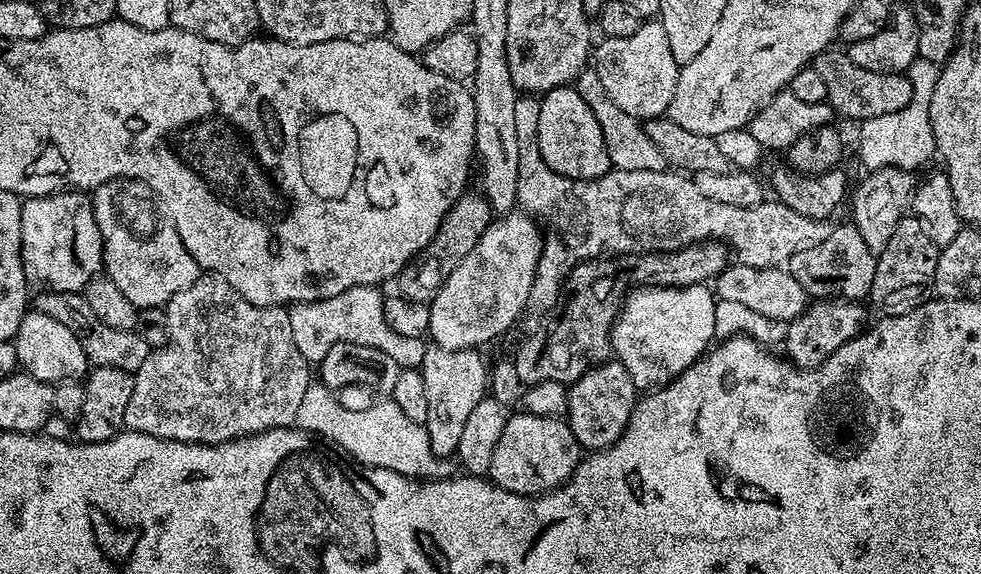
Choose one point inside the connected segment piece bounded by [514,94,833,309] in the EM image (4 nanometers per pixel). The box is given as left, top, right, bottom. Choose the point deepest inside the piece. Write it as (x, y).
(626, 212)

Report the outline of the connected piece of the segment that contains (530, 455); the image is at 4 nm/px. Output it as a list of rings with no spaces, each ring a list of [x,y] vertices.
[[[523,410],[509,415],[506,430],[494,446],[494,458],[490,458],[488,476],[502,490],[530,496],[550,492],[564,484],[574,474],[582,459],[580,443],[574,438],[567,419],[558,416],[539,416]]]

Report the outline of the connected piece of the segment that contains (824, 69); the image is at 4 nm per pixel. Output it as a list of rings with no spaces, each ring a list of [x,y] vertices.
[[[829,50],[818,54],[814,66],[822,77],[822,83],[826,85],[827,103],[832,105],[833,113],[837,117],[845,116],[848,120],[861,122],[902,110],[911,102],[912,88],[907,75],[898,72],[878,74],[874,70],[862,70],[862,66],[850,62],[847,51],[836,51]]]

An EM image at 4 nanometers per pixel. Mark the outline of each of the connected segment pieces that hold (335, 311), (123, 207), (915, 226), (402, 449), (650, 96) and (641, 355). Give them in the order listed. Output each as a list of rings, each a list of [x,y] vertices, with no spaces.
[[[354,286],[350,290],[336,292],[334,298],[322,298],[309,304],[293,303],[287,309],[290,334],[294,334],[294,346],[298,346],[302,358],[309,365],[316,366],[322,358],[326,358],[326,350],[330,350],[330,346],[338,342],[354,342],[358,346],[370,346],[390,354],[401,370],[419,369],[424,363],[425,341],[421,338],[406,338],[406,334],[398,334],[390,322],[386,322],[385,293],[380,291],[376,286]]]
[[[118,179],[98,186],[90,196],[94,218],[104,242],[103,271],[109,280],[130,298],[132,305],[142,308],[164,308],[178,294],[178,290],[186,290],[202,275],[202,270],[194,258],[190,258],[190,250],[182,246],[182,238],[178,238],[175,223],[162,211],[161,205],[150,195],[148,188],[138,180]]]
[[[911,214],[901,216],[894,226],[894,234],[890,234],[890,242],[886,242],[886,250],[877,255],[870,300],[880,308],[888,308],[884,310],[913,307],[925,295],[923,292],[932,288],[939,253],[940,249],[930,242],[930,234],[926,234],[920,220]]]
[[[319,382],[309,383],[302,403],[298,406],[295,427],[331,442],[359,464],[370,468],[394,470],[413,478],[448,478],[457,471],[455,459],[439,456],[430,446],[427,427],[402,414],[391,398],[369,408],[347,408],[335,400],[333,389]]]
[[[658,22],[641,23],[630,38],[601,39],[594,48],[594,70],[598,78],[602,78],[603,88],[621,110],[641,122],[655,120],[667,113],[681,67],[670,50],[666,30]]]
[[[707,283],[691,284],[685,288],[671,286],[640,286],[627,293],[626,299],[619,305],[616,320],[612,324],[612,351],[626,370],[634,378],[637,389],[655,390],[678,378],[699,360],[716,340],[714,330],[714,306],[717,297]]]

